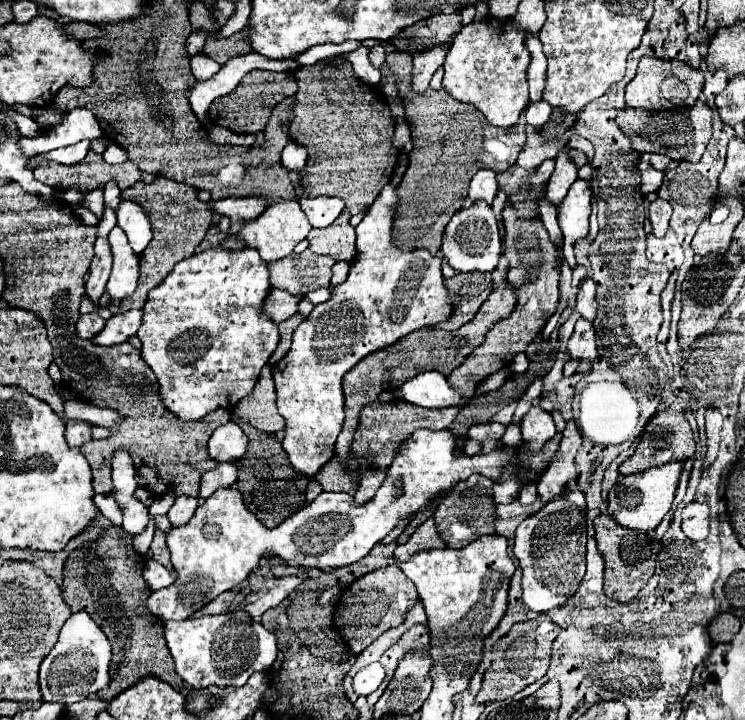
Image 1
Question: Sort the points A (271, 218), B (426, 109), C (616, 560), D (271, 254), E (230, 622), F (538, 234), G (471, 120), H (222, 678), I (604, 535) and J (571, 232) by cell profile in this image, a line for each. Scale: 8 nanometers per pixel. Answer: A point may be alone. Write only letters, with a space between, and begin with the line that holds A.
A D
B G
C I
E H
F
J

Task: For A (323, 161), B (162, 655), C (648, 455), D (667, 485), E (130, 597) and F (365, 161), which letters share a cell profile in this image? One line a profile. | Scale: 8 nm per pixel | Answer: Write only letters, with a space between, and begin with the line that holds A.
A F
B E
C
D

